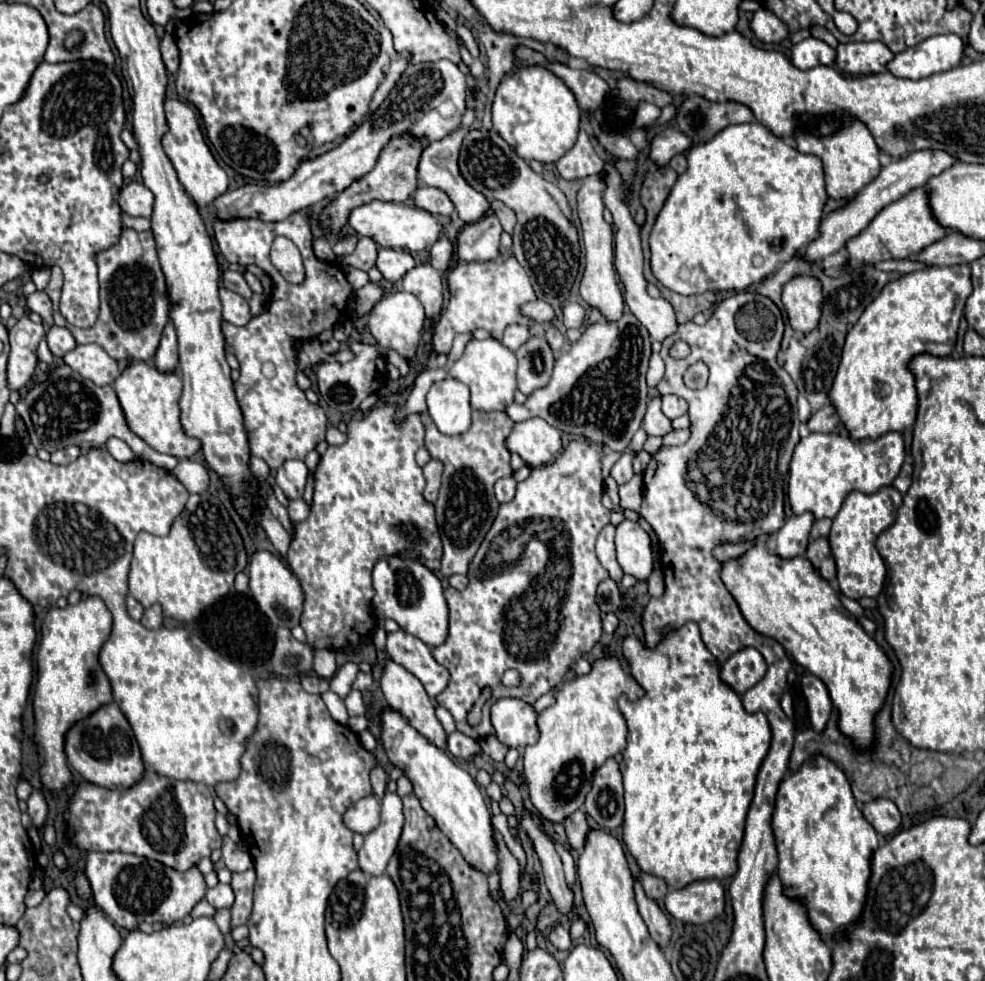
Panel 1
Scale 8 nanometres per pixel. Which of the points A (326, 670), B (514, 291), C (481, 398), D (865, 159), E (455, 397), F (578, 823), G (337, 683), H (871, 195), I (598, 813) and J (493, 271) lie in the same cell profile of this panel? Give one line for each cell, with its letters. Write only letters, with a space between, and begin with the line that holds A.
A
B J
C
D
E
F
G
H
I

